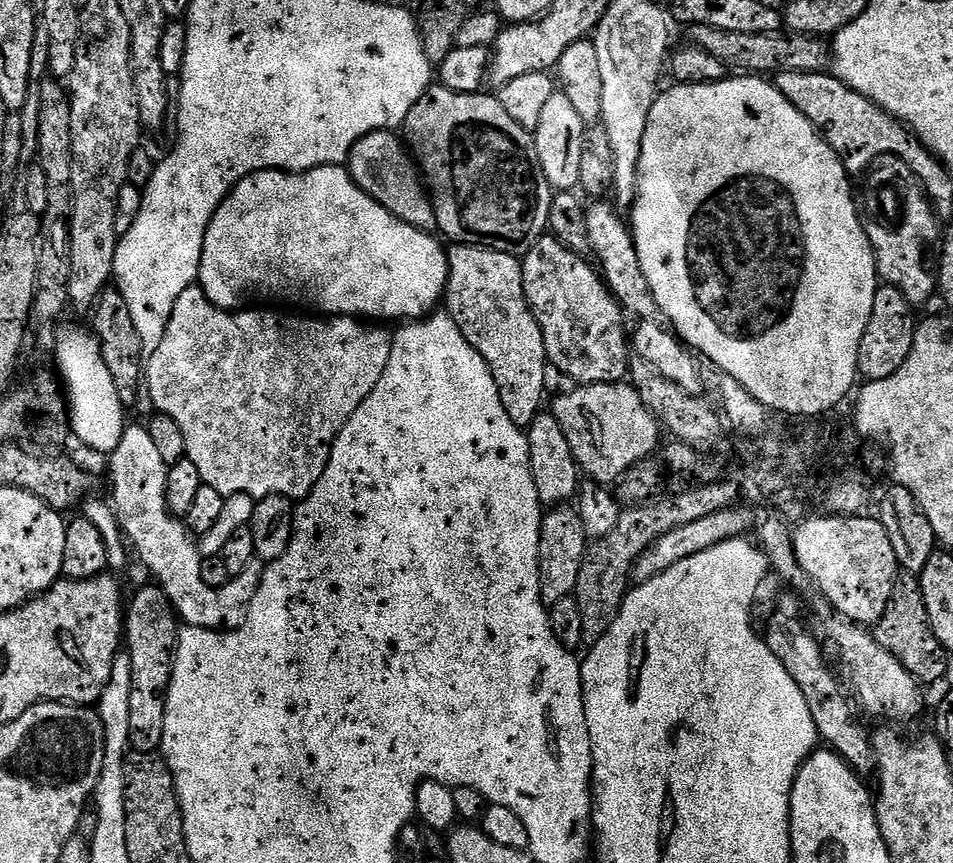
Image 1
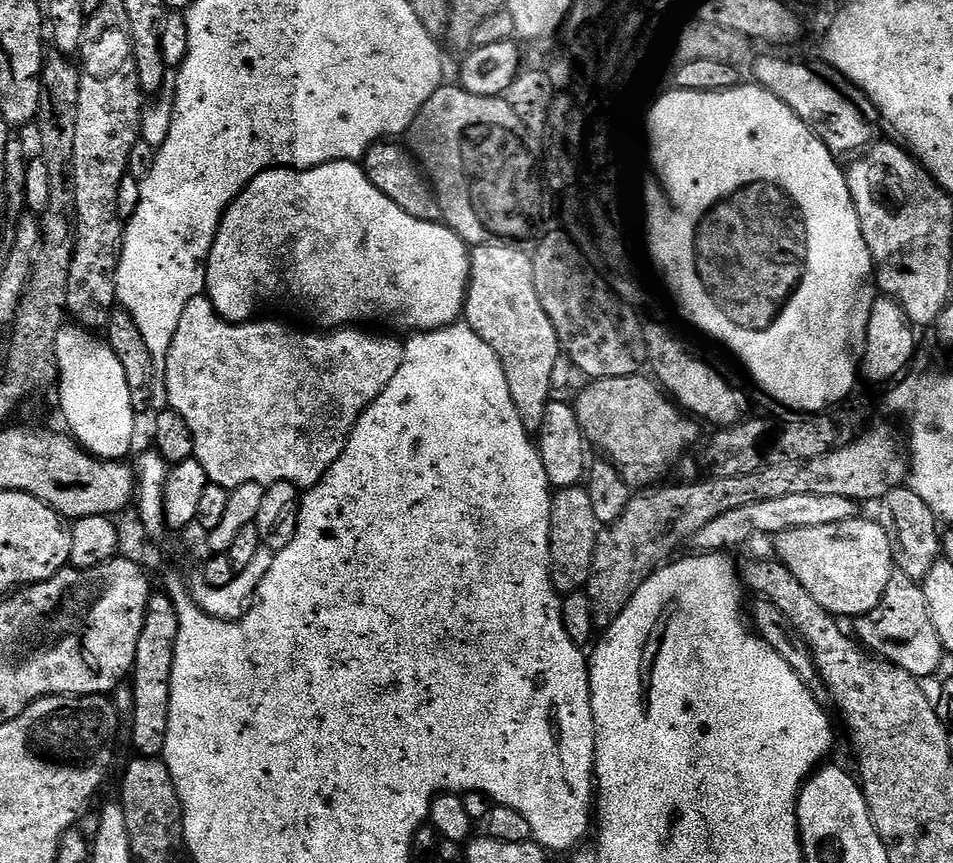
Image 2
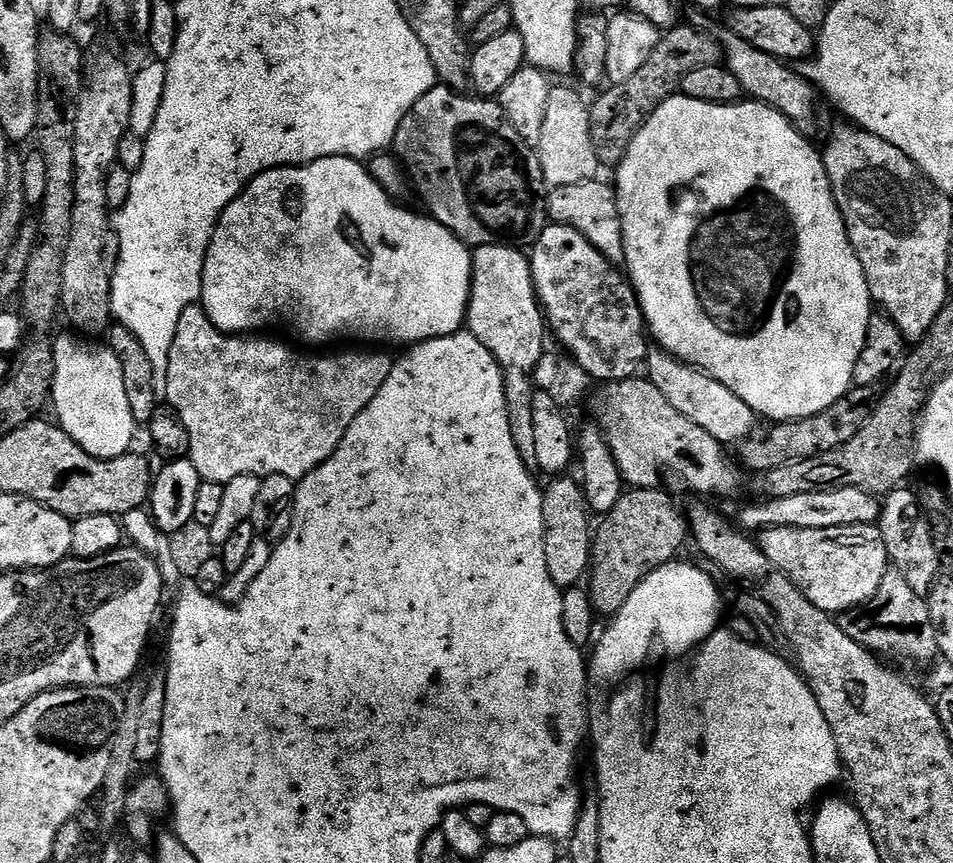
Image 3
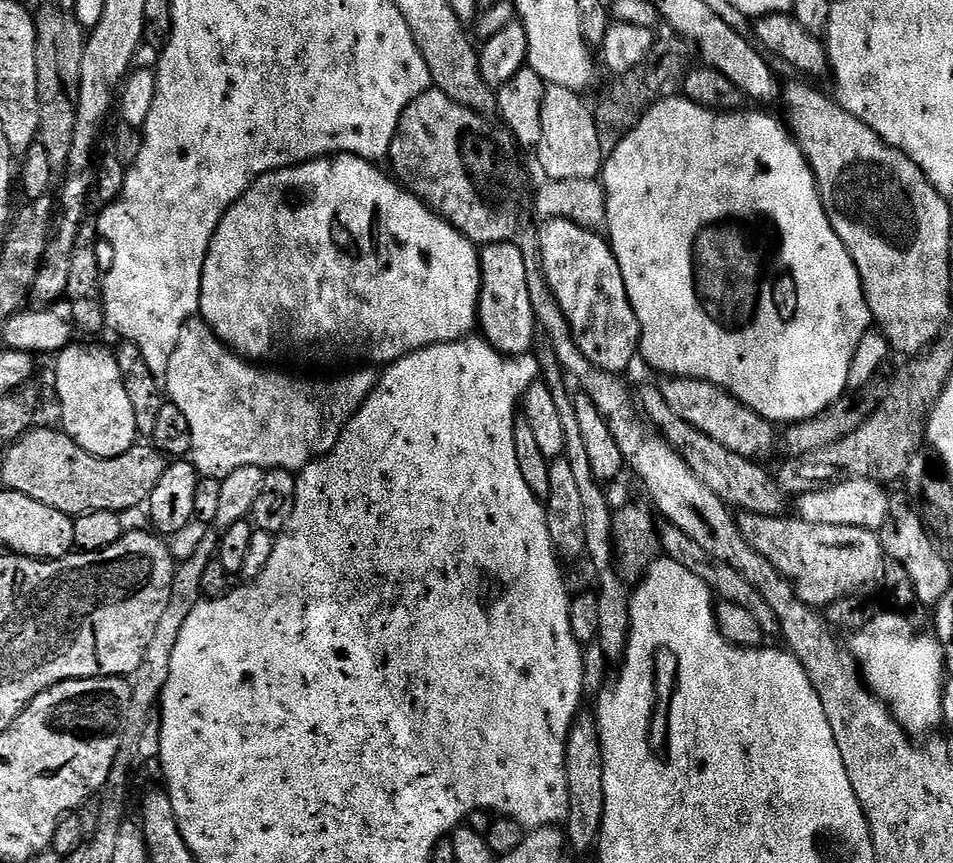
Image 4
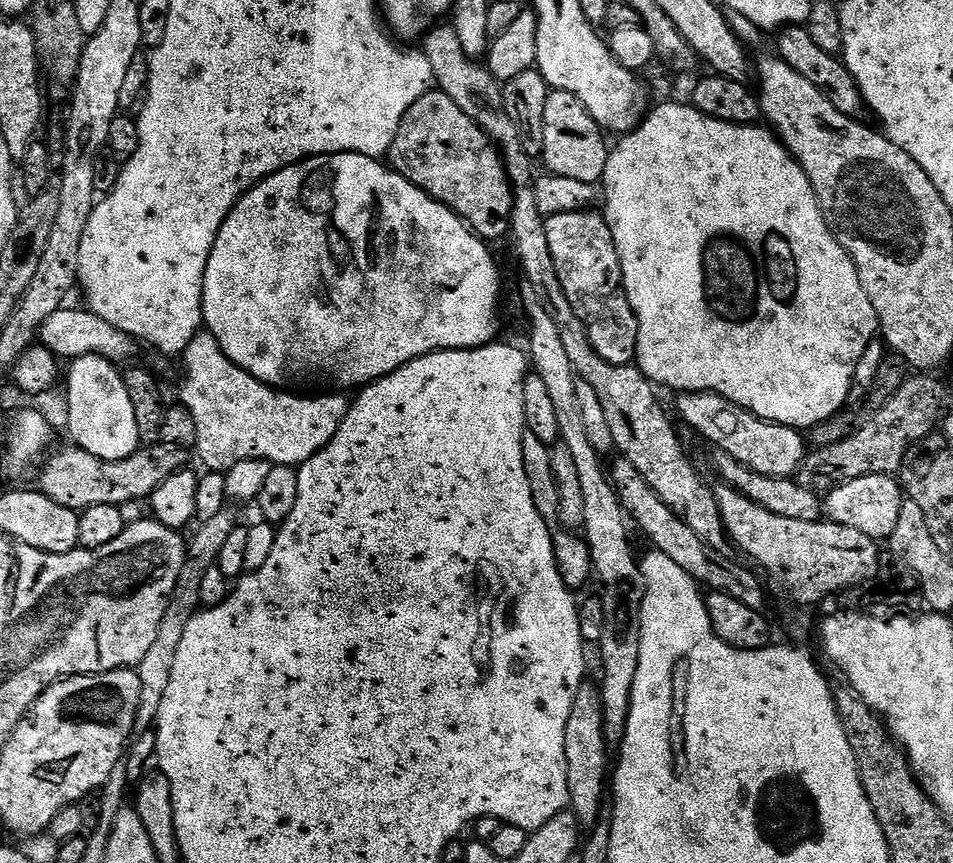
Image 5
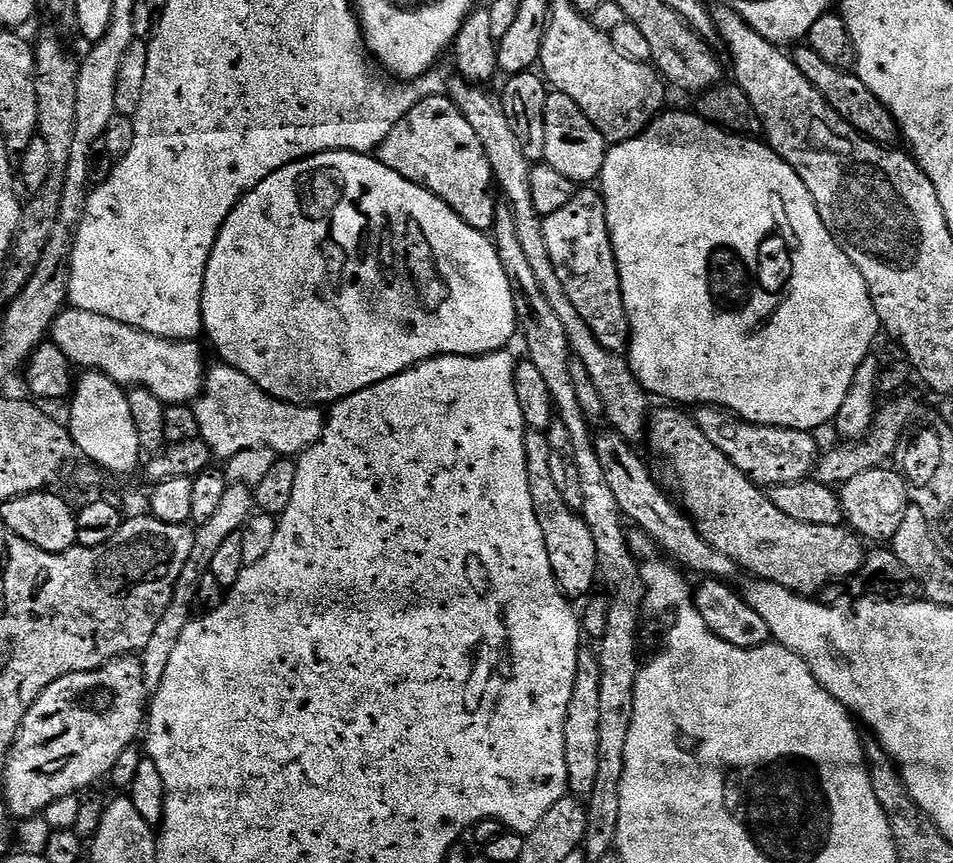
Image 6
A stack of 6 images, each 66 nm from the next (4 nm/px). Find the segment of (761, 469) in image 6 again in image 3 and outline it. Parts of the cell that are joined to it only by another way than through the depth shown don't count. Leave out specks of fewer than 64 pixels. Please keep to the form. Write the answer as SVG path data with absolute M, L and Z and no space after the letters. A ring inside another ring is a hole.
M651 349L644 360L647 379L665 395L666 402L681 411L692 422L706 430L711 437L725 446L730 446L744 440L755 431L758 417L752 408L738 398L732 390L726 388L705 372L682 363L676 356L670 355L664 349ZM733 442L733 444L731 444Z

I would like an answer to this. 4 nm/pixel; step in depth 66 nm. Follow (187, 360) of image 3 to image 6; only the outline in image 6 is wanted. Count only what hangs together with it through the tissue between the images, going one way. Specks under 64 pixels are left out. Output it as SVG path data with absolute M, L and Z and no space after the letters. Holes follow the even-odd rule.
M223 362L217 365L217 368L207 369L204 391L194 401L200 439L206 442L206 446L210 446L213 457L220 459L221 456L221 461L227 462L232 456L241 454L244 450L266 447L281 457L292 458L297 454L303 454L322 438L326 416L319 407L311 404L287 404L285 400L279 400L264 392L253 380L246 378L246 374L234 370L230 365Z

